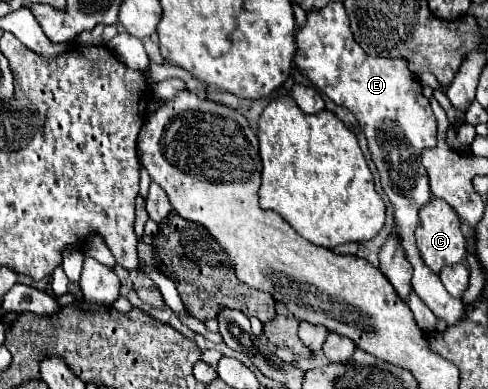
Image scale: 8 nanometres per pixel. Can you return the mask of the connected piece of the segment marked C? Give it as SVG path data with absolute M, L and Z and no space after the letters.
M432 197L430 203L426 203L422 209L420 209L420 215L418 215L420 223L416 227L416 245L422 253L422 259L424 263L434 271L434 273L440 273L440 269L444 265L456 265L462 261L464 253L466 253L466 239L460 231L460 217L456 215L456 211L442 199L436 199Z

